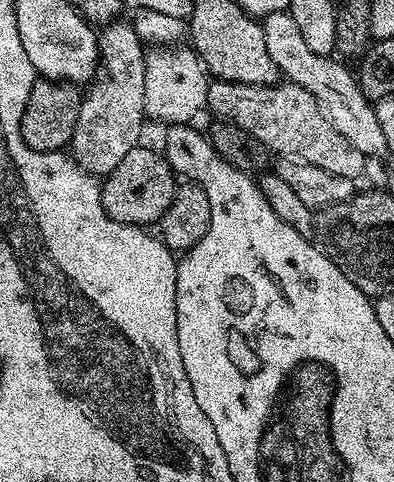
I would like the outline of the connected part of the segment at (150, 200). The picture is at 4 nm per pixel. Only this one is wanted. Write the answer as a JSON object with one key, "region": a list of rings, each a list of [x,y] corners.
{"region":[[[145,146],[133,147],[131,153],[127,153],[127,157],[123,157],[123,161],[119,161],[119,165],[104,176],[100,189],[101,204],[107,217],[132,227],[148,228],[149,223],[160,224],[161,218],[167,213],[176,195],[179,179],[160,150],[152,151]]]}

